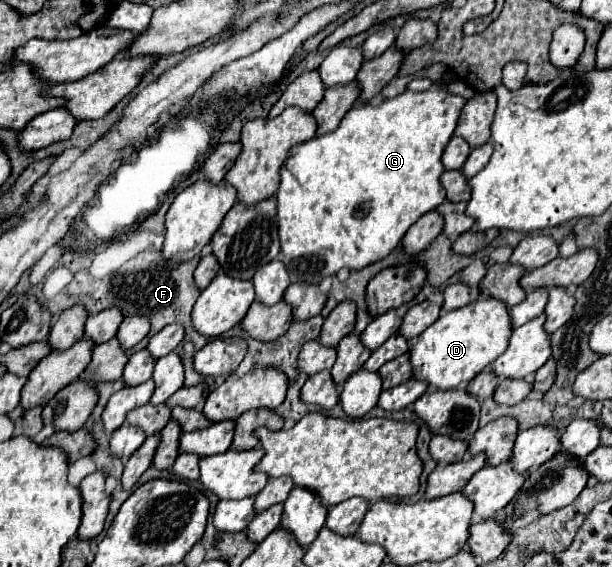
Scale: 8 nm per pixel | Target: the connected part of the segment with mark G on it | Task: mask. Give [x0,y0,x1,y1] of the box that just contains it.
[278,80,464,284]

